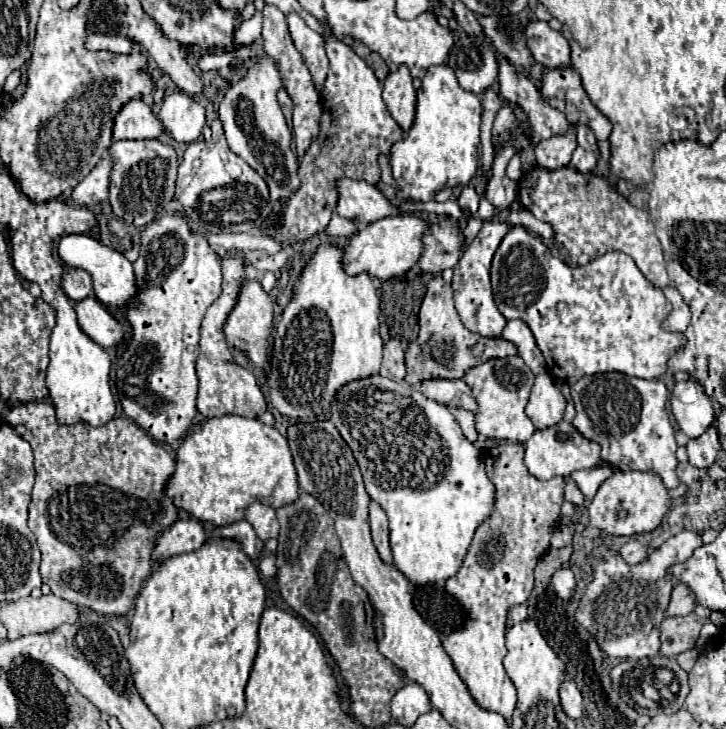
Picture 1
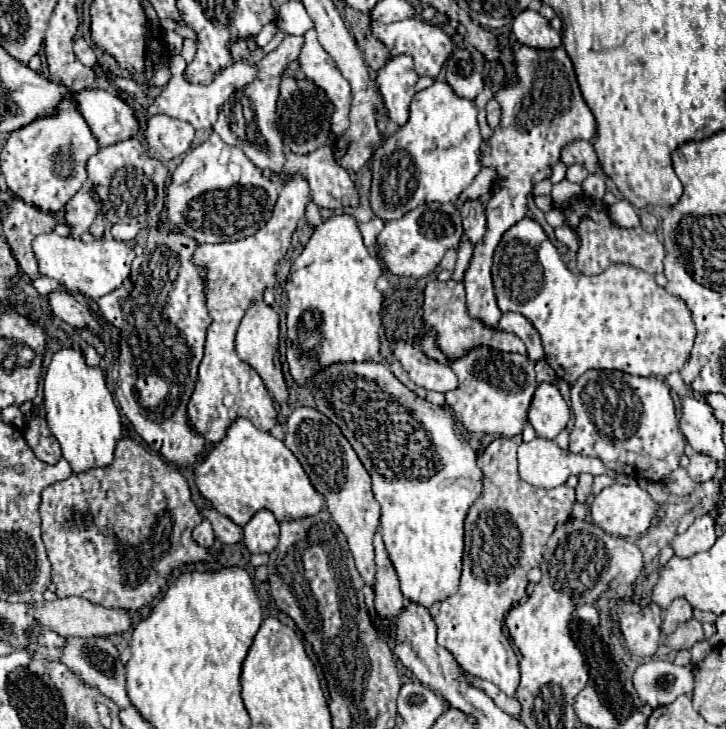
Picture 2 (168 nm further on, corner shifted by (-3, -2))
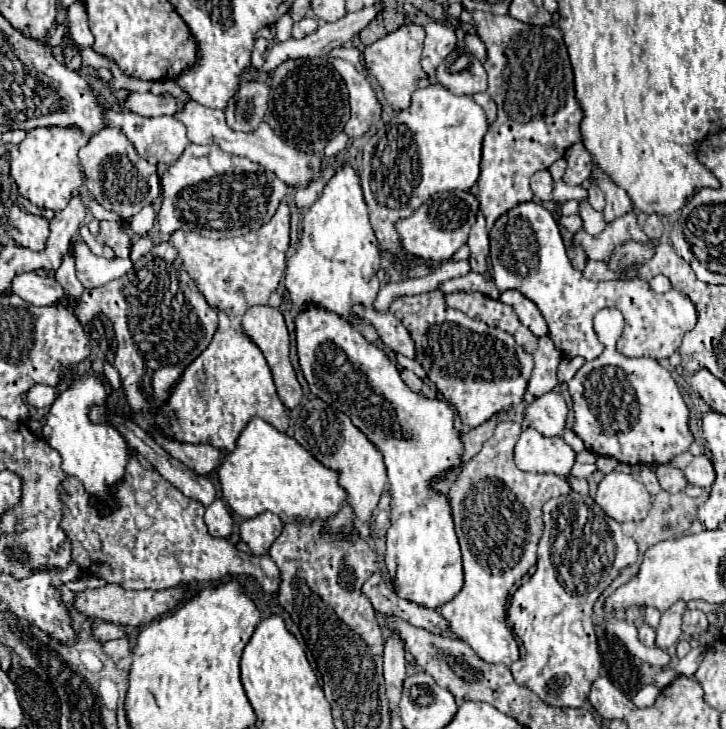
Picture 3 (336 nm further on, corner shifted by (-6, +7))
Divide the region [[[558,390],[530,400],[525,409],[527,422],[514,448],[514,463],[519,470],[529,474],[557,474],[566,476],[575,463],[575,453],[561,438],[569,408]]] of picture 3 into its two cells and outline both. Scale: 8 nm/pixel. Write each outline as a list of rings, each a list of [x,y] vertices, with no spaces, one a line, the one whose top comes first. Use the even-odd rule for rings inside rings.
[[[558,390],[548,392],[530,400],[525,409],[525,420],[529,426],[546,437],[561,437],[569,408]]]
[[[526,424],[514,448],[514,463],[529,474],[566,476],[575,463],[575,453],[561,437],[546,437]]]

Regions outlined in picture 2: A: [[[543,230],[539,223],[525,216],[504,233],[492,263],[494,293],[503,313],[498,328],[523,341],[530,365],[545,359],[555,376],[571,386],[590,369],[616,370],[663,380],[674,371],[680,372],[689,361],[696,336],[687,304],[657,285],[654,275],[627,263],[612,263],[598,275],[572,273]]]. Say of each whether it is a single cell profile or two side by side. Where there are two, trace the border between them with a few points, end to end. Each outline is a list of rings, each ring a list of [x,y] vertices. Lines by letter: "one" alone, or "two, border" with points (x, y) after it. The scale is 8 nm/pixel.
A: two, border (503, 313), (507, 311), (519, 312), (530, 322), (539, 335), (544, 358)

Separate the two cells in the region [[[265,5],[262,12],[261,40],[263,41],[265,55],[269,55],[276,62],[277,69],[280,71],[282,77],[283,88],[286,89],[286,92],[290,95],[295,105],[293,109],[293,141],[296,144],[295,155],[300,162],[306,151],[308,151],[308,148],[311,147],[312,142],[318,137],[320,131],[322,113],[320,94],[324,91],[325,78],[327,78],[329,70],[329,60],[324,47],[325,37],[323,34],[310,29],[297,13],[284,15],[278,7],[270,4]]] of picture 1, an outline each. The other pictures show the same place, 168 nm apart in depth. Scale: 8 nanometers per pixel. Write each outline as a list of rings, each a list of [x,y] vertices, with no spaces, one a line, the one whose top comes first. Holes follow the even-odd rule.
[[[265,4],[263,15],[263,23],[261,29],[261,40],[265,55],[272,57],[276,62],[277,69],[282,77],[283,88],[290,95],[295,107],[293,109],[293,141],[296,144],[295,155],[300,162],[312,142],[316,140],[320,131],[320,118],[322,113],[322,105],[320,95],[314,88],[312,77],[308,72],[308,68],[302,62],[300,52],[296,50],[290,36],[288,22],[286,16],[278,7]]]
[[[297,13],[286,16],[290,36],[296,50],[300,52],[302,62],[308,68],[316,92],[323,93],[325,78],[328,76],[329,60],[324,47],[323,34],[310,29]]]

